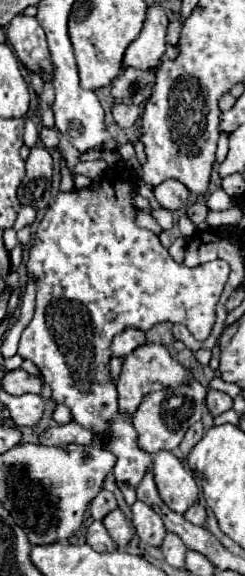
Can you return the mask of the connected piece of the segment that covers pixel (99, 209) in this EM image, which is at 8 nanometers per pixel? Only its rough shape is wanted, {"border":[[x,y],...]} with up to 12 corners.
{"border":[[135,174],[57,194],[35,230],[19,356],[117,482],[153,468],[119,416],[109,342],[215,324],[223,260],[137,226]]}

